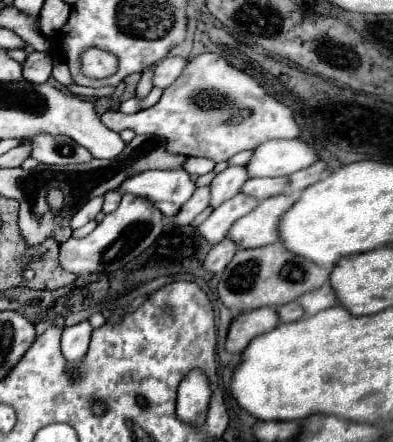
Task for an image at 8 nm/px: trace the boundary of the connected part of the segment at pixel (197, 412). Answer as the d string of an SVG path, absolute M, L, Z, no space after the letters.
M193 370L191 374L185 376L185 382L179 386L179 396L177 396L177 416L191 424L191 426L201 426L207 416L211 400L211 384L209 378L205 376L203 370Z

